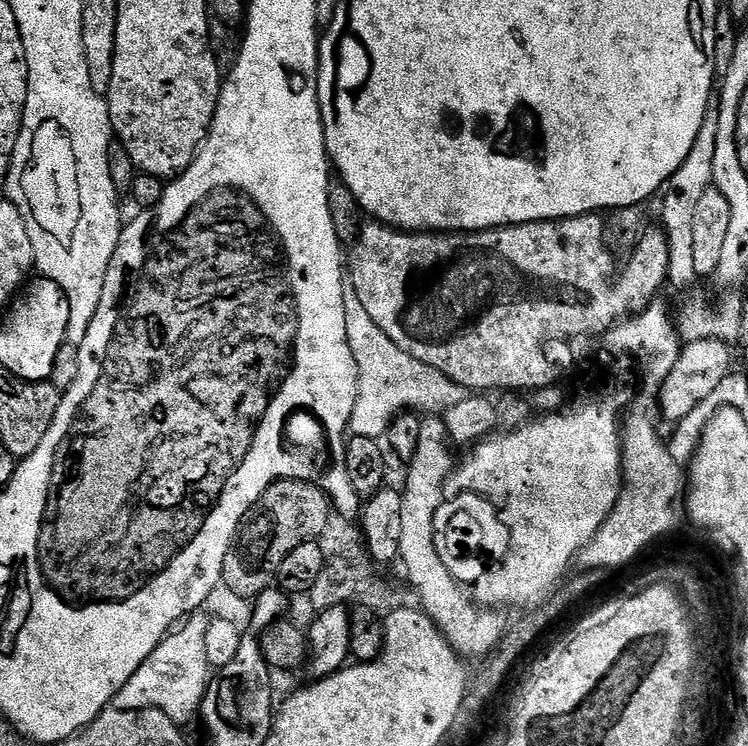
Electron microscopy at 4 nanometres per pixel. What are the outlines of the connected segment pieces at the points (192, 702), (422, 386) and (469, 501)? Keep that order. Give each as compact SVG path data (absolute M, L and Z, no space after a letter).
M196 614L169 632L156 647L154 654L150 654L150 658L146 658L146 662L138 666L134 678L130 678L130 682L126 682L126 686L116 692L111 707L118 710L157 708L176 724L187 725L187 720L199 713L200 704L204 701L204 691L210 683L210 665L206 658L208 625L207 619L203 620L200 614Z
M351 282L344 285L344 305L346 306L346 338L350 342L350 350L354 354L354 362L358 366L358 398L354 412L348 423L348 432L353 436L365 436L371 440L383 437L401 410L411 410L416 414L443 414L450 406L458 406L466 395L465 388L454 383L446 374L434 370L434 366L426 366L426 362L418 362L402 346L398 346L382 331L366 314L362 301Z
M478 495L452 496L435 512L435 548L449 574L460 584L474 584L489 567L503 561L509 548L508 530L495 505Z

